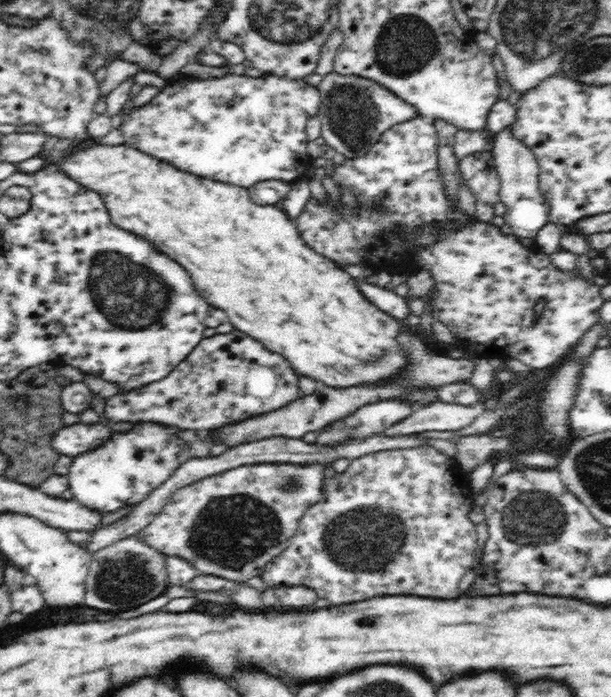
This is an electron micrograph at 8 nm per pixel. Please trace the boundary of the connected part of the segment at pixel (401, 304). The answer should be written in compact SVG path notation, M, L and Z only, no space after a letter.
M362 279L356 281L358 290L362 292L372 304L375 304L380 310L387 312L389 315L396 317L404 324L405 318L411 314L405 297L400 297L396 295L393 290L384 289L384 287L368 283Z

